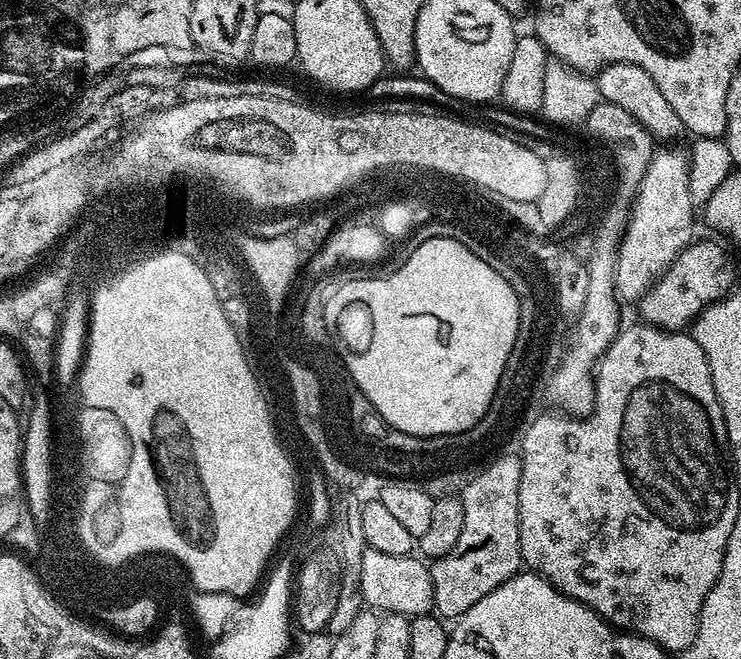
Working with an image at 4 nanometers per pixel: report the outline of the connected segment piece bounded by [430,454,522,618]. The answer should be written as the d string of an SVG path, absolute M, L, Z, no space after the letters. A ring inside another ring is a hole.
M519 455L504 456L484 468L464 488L462 499L466 522L462 522L462 535L454 545L454 550L442 558L431 561L432 585L434 586L434 608L441 617L459 618L474 606L474 602L482 602L486 594L490 594L502 582L521 571L520 559L520 519L518 518L518 482L520 481Z

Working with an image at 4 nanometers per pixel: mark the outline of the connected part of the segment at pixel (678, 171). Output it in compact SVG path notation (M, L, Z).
M660 146L652 153L646 174L640 183L640 190L630 204L628 225L624 228L624 237L620 240L620 251L616 253L616 295L621 301L639 301L649 286L674 262L674 258L693 243L691 200L691 178L689 176L689 153L676 146Z

